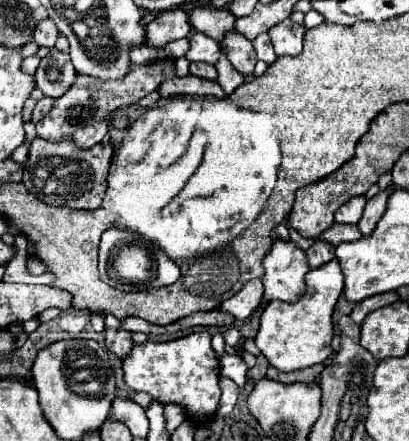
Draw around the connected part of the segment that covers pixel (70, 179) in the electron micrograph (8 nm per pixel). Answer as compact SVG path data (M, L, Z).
M40 136L30 144L28 160L24 162L22 184L36 194L42 202L52 206L66 206L72 210L96 210L106 192L106 176L112 160L112 146L94 146L92 150L80 150L62 140L62 144L48 142Z

